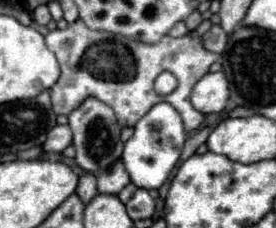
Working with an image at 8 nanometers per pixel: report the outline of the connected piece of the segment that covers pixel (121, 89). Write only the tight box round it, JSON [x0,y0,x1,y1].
[45,20,219,132]

